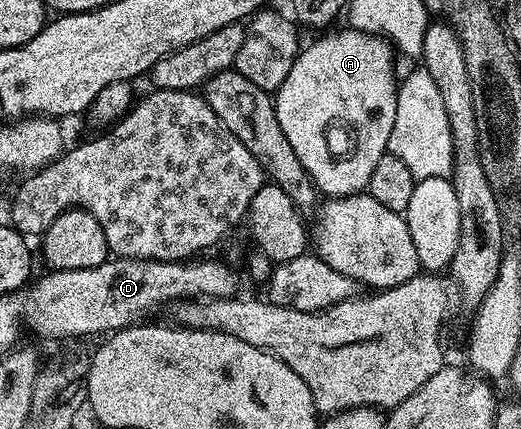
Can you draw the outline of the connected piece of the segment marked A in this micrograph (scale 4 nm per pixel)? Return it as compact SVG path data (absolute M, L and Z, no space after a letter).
M343 28L343 30L336 31L335 34L328 34L324 38L318 39L311 46L303 45L295 57L291 71L288 72L288 76L284 77L284 82L273 95L276 120L280 120L280 128L284 128L284 136L288 136L288 144L292 144L292 152L296 152L296 160L300 160L300 164L304 164L319 195L326 198L343 198L349 194L361 194L369 187L372 172L375 170L380 156L387 154L388 138L392 133L393 124L396 123L397 94L400 82L397 77L394 79L394 58L396 59L395 51L385 37Z

